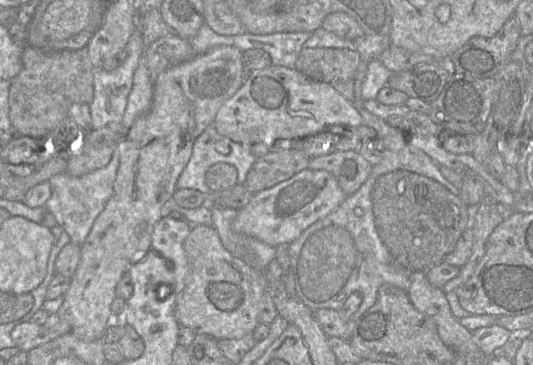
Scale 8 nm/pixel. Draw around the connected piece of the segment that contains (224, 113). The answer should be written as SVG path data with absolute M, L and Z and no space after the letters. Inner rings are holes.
M270 65L245 78L238 91L219 108L213 124L219 134L246 146L258 158L269 153L271 147L291 145L332 125L360 126L364 122L353 103L330 84L312 80L293 67Z

